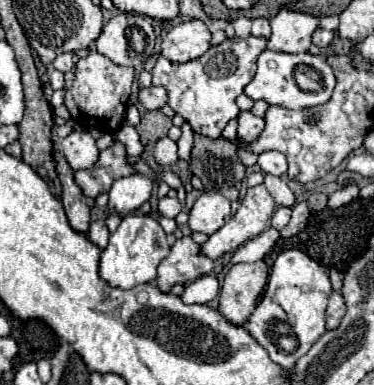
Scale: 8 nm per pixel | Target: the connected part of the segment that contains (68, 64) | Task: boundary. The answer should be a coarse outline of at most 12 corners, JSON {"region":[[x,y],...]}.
{"region":[[61,53],[53,61],[53,69],[71,71],[73,53]]}

